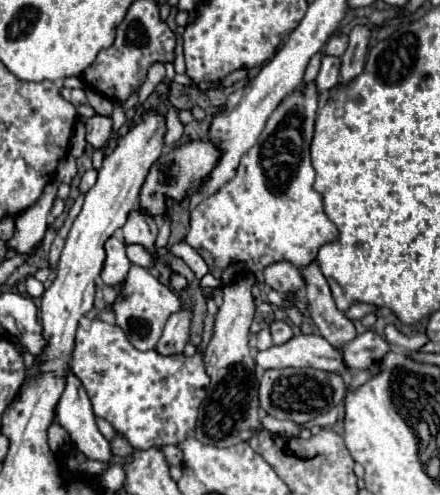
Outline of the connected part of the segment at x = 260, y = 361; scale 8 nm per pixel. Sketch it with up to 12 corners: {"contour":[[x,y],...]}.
{"contour":[[319,334],[257,352],[265,370],[311,366],[345,372],[341,352]]}

